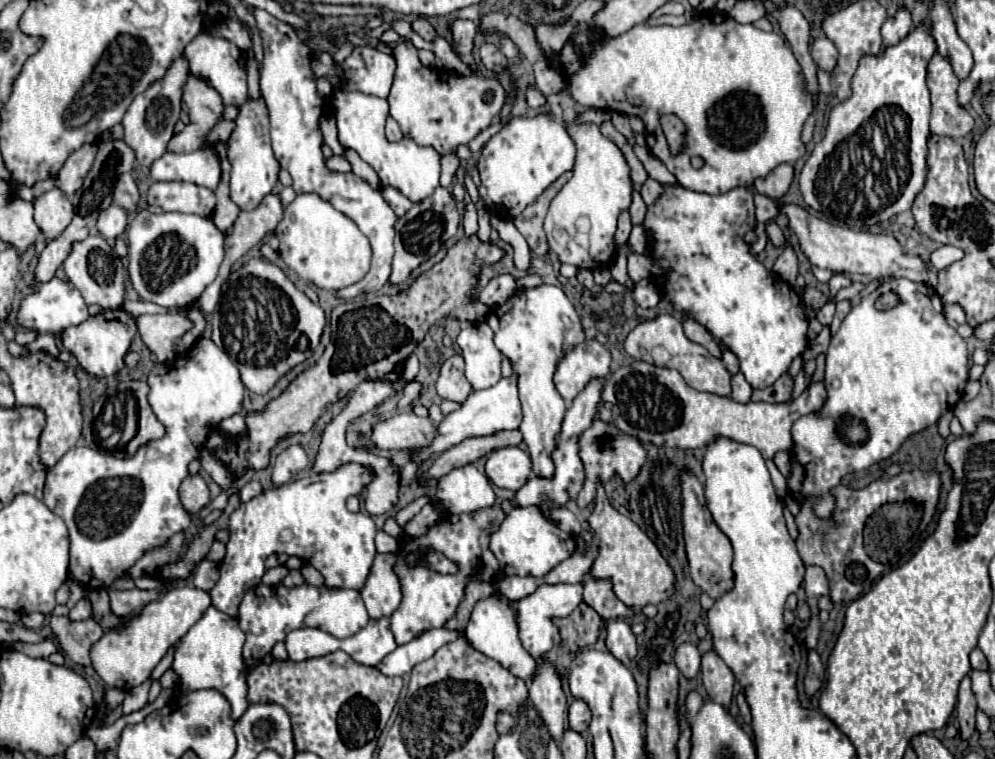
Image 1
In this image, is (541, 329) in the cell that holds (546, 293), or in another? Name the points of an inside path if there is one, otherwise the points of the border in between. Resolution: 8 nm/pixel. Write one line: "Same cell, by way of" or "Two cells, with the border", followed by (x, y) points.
Same cell, by way of (547, 311)

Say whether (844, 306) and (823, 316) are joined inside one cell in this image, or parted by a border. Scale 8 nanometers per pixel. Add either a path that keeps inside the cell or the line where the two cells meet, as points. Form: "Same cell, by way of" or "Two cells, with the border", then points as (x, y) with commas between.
Two cells, with the border (829, 327), (835, 314), (836, 302)

